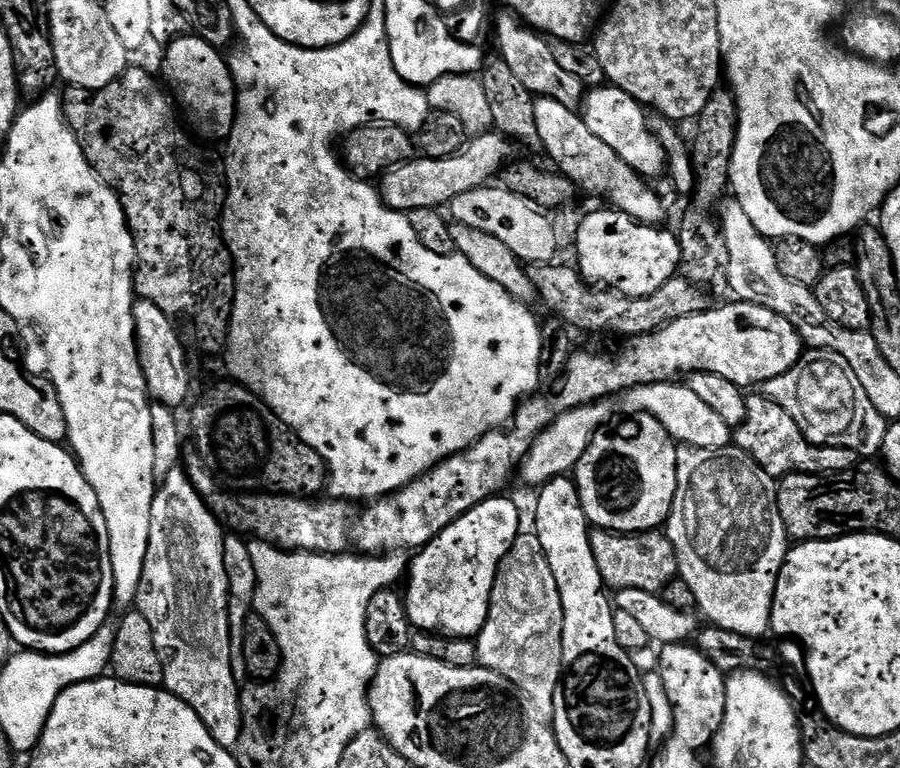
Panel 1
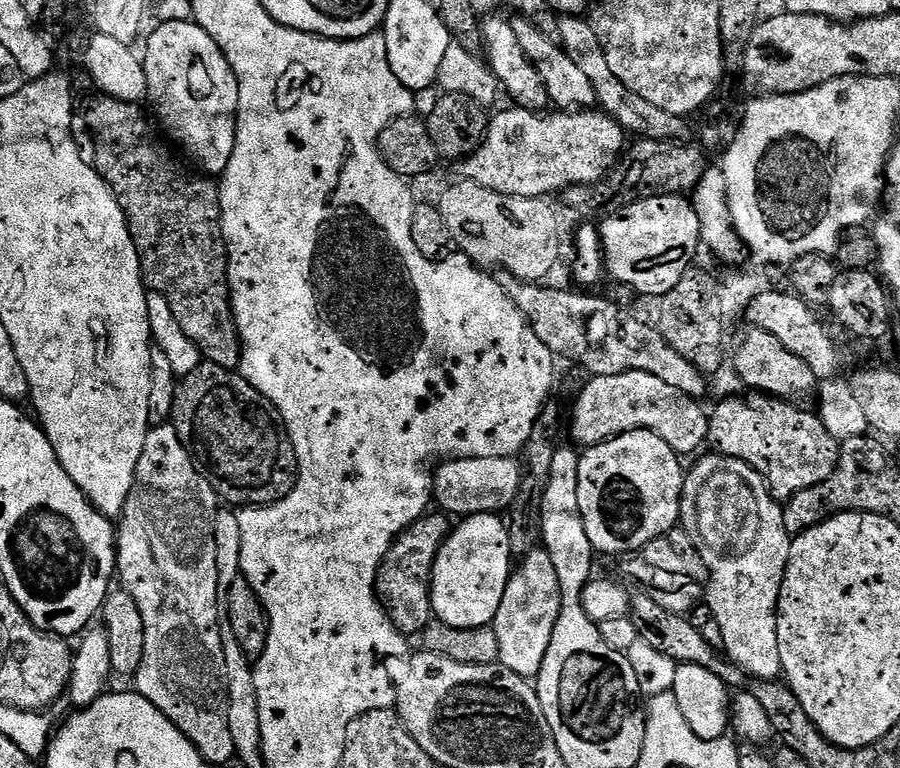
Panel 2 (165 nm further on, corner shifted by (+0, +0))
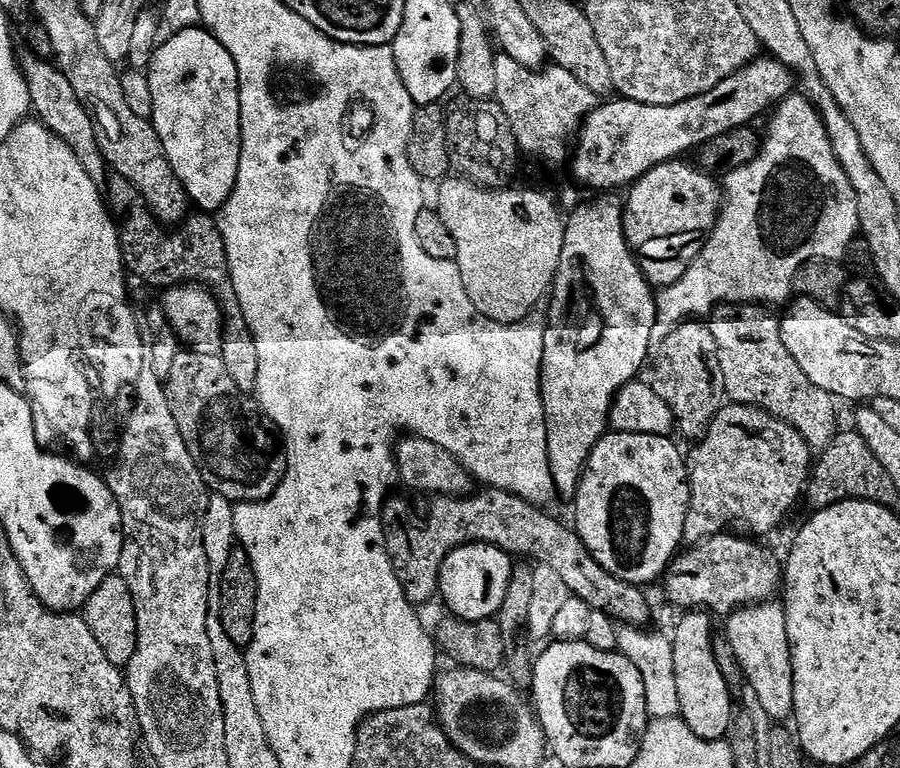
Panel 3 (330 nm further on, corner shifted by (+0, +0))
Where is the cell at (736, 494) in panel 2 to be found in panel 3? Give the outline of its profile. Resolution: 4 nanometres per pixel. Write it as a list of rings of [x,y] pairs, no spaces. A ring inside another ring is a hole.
[[[776,602],[754,604],[739,609],[727,617],[728,644],[744,671],[744,680],[754,688],[763,709],[773,722],[784,722],[793,715],[794,682],[792,681],[792,655],[788,645],[786,614]]]

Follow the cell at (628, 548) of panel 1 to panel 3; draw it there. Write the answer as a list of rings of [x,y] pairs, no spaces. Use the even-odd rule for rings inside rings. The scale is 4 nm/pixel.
[[[717,534],[709,536],[708,539],[702,541],[700,544],[691,545],[687,550],[681,551],[679,555],[673,559],[672,563],[668,566],[668,571],[662,577],[662,585],[664,584],[664,592],[668,595],[668,600],[672,604],[677,604],[680,610],[707,610],[709,613],[717,614],[716,612],[724,612],[723,614],[731,614],[739,609],[749,607],[754,604],[762,604],[773,599],[772,596],[781,591],[782,588],[782,564],[781,561],[776,561],[776,556],[772,552],[767,552],[760,543],[755,539],[743,540],[740,536],[724,536],[728,534]]]

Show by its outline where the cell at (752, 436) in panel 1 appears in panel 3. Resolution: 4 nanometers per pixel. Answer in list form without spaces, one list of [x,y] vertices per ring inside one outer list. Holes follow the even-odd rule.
[[[735,402],[720,409],[708,433],[693,448],[686,460],[692,497],[684,527],[688,546],[717,535],[727,524],[741,524],[757,532],[752,533],[757,537],[774,531],[791,510],[795,496],[805,491],[814,464],[813,449],[798,430],[761,408]]]

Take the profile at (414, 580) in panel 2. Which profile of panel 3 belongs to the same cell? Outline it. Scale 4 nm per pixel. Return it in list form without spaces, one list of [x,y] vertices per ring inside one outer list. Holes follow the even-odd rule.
[[[488,488],[487,490],[480,491],[484,492],[478,493],[477,496],[468,494],[463,498],[458,496],[437,496],[435,498],[429,499],[431,501],[429,502],[428,509],[426,509],[425,512],[419,512],[419,510],[416,509],[415,506],[412,505],[408,500],[395,500],[395,498],[392,498],[389,499],[387,503],[385,503],[382,515],[384,517],[384,530],[386,533],[386,539],[388,541],[388,556],[392,559],[392,565],[396,571],[398,582],[402,582],[402,590],[406,594],[406,598],[409,600],[409,602],[411,602],[411,604],[414,606],[421,606],[420,604],[426,603],[427,600],[432,600],[434,598],[437,599],[438,593],[440,591],[440,571],[442,570],[442,562],[446,562],[446,558],[449,556],[449,554],[451,554],[451,552],[453,552],[455,548],[461,548],[463,544],[495,544],[496,547],[501,548],[504,552],[508,553],[508,555],[513,558],[528,558],[524,556],[533,556],[533,561],[535,561],[537,565],[545,564],[546,566],[550,566],[551,569],[555,569],[556,573],[559,573],[563,581],[566,582],[566,586],[569,587],[571,595],[586,601],[586,603],[588,603],[589,609],[598,612],[605,612],[605,614],[607,616],[611,616],[613,620],[617,622],[623,622],[628,626],[647,625],[648,600],[646,597],[644,597],[645,589],[635,584],[631,584],[630,582],[622,582],[618,578],[609,576],[608,572],[602,566],[598,566],[598,562],[593,558],[592,555],[589,554],[588,547],[581,542],[579,534],[576,533],[576,531],[574,531],[571,527],[569,527],[569,525],[567,528],[567,526],[564,525],[562,521],[555,520],[555,518],[552,516],[547,516],[547,514],[544,513],[547,511],[545,511],[543,507],[531,504],[529,500],[518,498],[514,494],[504,492],[500,488]]]

